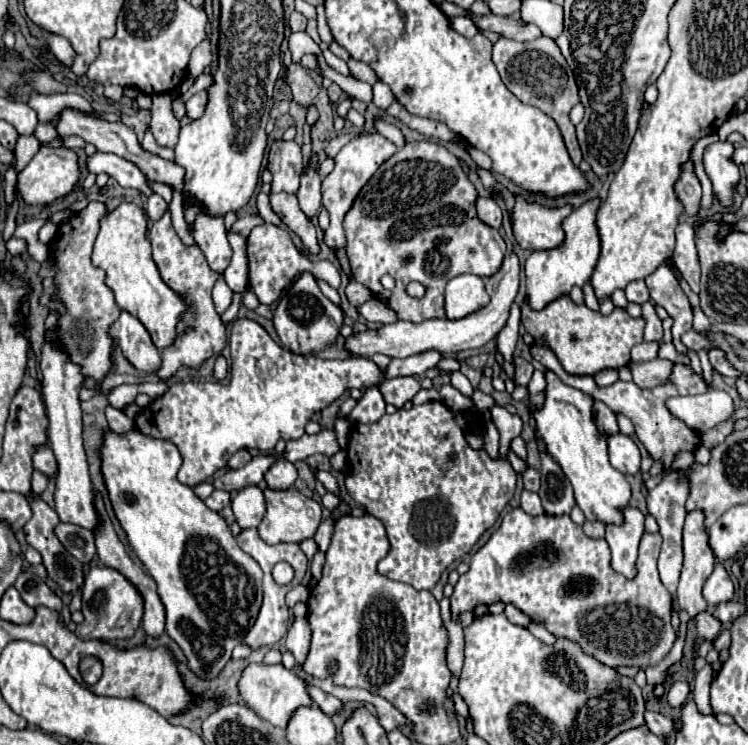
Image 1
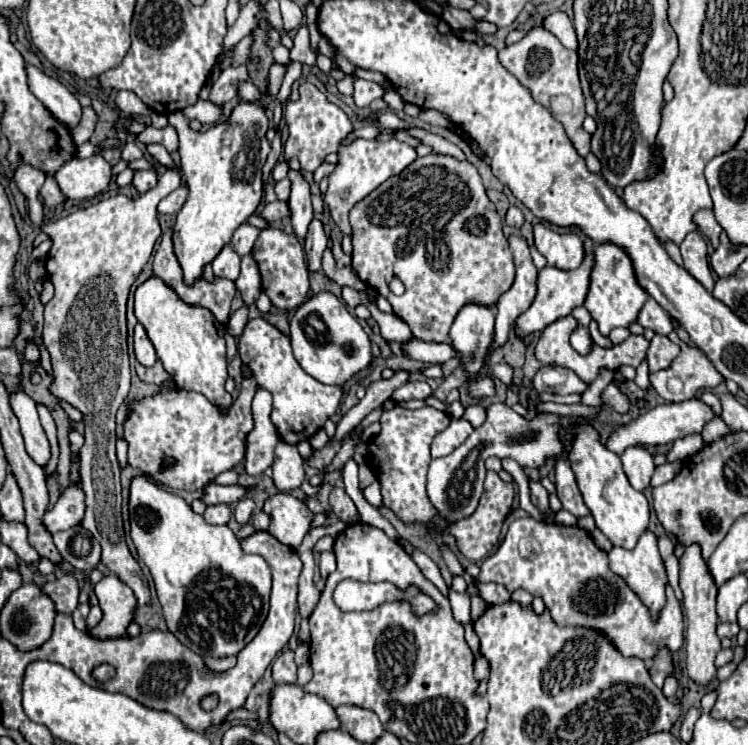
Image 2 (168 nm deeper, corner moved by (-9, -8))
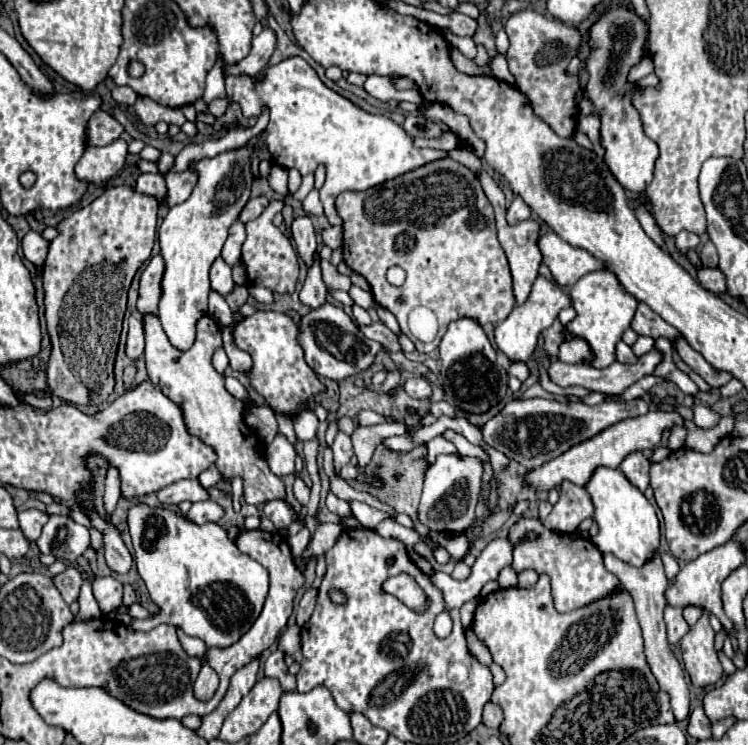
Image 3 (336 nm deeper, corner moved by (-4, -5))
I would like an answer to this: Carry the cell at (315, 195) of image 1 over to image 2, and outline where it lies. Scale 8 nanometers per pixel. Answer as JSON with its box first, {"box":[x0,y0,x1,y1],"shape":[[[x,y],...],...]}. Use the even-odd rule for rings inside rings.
{"box":[304,218,326,270],"shape":[[[314,218],[310,222],[310,232],[306,232],[306,238],[304,238],[304,252],[308,256],[310,270],[320,270],[320,258],[324,250],[326,250],[326,234],[324,234],[322,222]]]}

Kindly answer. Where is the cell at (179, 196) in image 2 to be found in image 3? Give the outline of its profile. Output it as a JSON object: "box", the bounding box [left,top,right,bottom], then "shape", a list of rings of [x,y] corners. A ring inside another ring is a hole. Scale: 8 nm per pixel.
{"box":[165,167,197,207],"shape":[[[191,167],[181,171],[181,173],[167,171],[165,181],[167,181],[167,191],[169,191],[167,193],[167,205],[173,207],[173,205],[183,203],[191,195],[191,191],[197,183],[197,173]]]}

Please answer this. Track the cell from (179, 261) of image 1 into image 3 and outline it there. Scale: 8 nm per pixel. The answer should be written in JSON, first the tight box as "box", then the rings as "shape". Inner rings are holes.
{"box":[137,255,163,317],"shape":[[[155,255],[145,271],[141,273],[141,283],[139,283],[139,299],[137,299],[137,311],[141,317],[145,315],[155,315],[157,313],[157,303],[161,297],[161,277],[163,277],[163,259],[161,255]]]}

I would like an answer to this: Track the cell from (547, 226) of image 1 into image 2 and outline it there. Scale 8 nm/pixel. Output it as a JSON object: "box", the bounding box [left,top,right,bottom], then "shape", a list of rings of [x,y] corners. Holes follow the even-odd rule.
{"box":[534,224,584,270],"shape":[[[544,224],[534,226],[534,246],[546,258],[548,266],[556,266],[562,270],[578,268],[584,258],[582,236],[578,236],[576,232],[558,234]]]}

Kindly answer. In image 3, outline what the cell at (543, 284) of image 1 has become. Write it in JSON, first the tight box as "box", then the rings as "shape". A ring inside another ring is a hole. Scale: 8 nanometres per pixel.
{"box":[495,275,571,363],"shape":[[[539,275],[535,279],[535,283],[533,283],[529,299],[523,305],[515,305],[515,309],[509,313],[509,317],[495,327],[495,343],[497,343],[499,351],[509,361],[521,361],[521,363],[529,361],[529,357],[533,355],[533,351],[537,347],[541,331],[545,331],[547,327],[551,327],[553,321],[557,319],[559,311],[565,309],[565,307],[569,307],[569,305],[571,305],[569,295],[563,293],[555,283],[551,283],[551,281],[547,281],[545,277]]]}

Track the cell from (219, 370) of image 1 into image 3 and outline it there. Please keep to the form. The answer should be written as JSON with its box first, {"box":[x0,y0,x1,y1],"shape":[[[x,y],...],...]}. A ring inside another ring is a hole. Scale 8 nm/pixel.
{"box":[225,376,255,405],"shape":[[[225,376],[225,387],[235,398],[241,400],[246,399],[248,405],[255,405],[255,403],[249,398],[245,387],[236,378]]]}

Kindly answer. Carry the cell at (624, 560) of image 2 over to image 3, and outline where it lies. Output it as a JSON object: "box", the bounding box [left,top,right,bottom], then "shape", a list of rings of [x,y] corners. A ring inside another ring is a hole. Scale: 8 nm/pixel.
{"box":[605,553,689,721],"shape":[[[613,553],[605,555],[605,567],[621,581],[621,585],[631,593],[633,601],[635,601],[635,611],[637,611],[637,619],[639,625],[643,629],[643,639],[645,639],[645,655],[647,655],[647,663],[655,675],[655,679],[659,681],[659,687],[663,691],[669,693],[671,699],[671,709],[675,715],[675,721],[685,721],[689,717],[689,687],[685,683],[683,677],[683,669],[679,665],[679,661],[675,659],[675,655],[669,649],[667,643],[667,635],[665,635],[665,623],[663,623],[663,609],[665,609],[665,589],[669,585],[665,573],[663,573],[663,563],[661,557],[653,557],[649,563],[645,563],[643,567],[633,567],[617,557],[613,557]]]}

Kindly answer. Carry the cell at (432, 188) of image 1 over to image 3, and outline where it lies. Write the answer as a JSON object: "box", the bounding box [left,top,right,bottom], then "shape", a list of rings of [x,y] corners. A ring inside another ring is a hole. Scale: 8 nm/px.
{"box":[335,157,515,353],"shape":[[[445,157],[429,165],[423,165],[411,173],[385,181],[373,189],[345,191],[337,197],[335,209],[343,219],[345,263],[355,273],[367,279],[371,293],[375,297],[375,303],[389,309],[397,317],[401,331],[415,343],[417,351],[431,353],[439,345],[451,321],[469,317],[469,319],[475,319],[479,325],[487,325],[487,323],[497,325],[513,311],[515,297],[513,297],[511,273],[509,273],[505,251],[501,249],[497,239],[493,207],[487,195],[483,193],[479,179],[467,167]],[[393,265],[403,267],[407,273],[405,283],[401,287],[393,287],[385,277],[387,269]],[[419,305],[429,307],[439,319],[439,335],[431,343],[417,341],[417,337],[413,337],[411,331],[407,329],[407,315],[411,309]]]}

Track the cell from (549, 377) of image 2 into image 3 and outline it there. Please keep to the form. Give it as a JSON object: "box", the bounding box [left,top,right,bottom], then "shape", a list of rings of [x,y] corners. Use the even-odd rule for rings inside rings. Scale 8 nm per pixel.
{"box":[549,349,661,395],"shape":[[[651,349],[649,353],[641,355],[635,365],[623,365],[623,363],[615,361],[613,365],[609,365],[605,369],[595,369],[595,367],[583,365],[583,363],[567,365],[567,363],[557,361],[549,367],[549,375],[561,387],[581,385],[589,391],[619,395],[629,385],[639,381],[643,375],[651,375],[655,371],[655,367],[659,365],[659,361],[661,361],[661,351]]]}

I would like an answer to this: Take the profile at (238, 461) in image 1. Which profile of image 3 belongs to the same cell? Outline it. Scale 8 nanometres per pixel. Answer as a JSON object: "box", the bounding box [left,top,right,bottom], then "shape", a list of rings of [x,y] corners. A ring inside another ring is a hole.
{"box":[197,465,221,489],"shape":[[[211,465],[211,467],[205,469],[205,473],[201,473],[201,477],[197,477],[197,479],[201,481],[201,485],[203,485],[205,489],[209,489],[209,487],[213,487],[215,483],[221,481],[221,473],[217,471],[215,465]]]}

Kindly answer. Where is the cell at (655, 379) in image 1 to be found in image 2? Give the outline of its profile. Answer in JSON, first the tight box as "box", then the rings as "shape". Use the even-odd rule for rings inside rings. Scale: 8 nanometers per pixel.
{"box":[650,332,722,400],"shape":[[[670,332],[668,338],[682,346],[682,354],[670,364],[670,368],[650,374],[650,386],[664,400],[690,400],[696,396],[698,390],[716,388],[722,382],[722,376],[698,348],[688,348],[686,344],[682,344],[676,332]]]}

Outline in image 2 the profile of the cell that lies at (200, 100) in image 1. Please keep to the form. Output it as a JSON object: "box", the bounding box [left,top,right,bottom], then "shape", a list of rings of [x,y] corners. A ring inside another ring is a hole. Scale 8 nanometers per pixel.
{"box":[208,66,246,108],"shape":[[[244,66],[222,70],[222,74],[218,76],[218,80],[210,88],[208,102],[218,104],[222,108],[224,104],[228,104],[230,100],[236,98],[236,84],[242,82],[242,80],[246,80],[246,68]]]}

